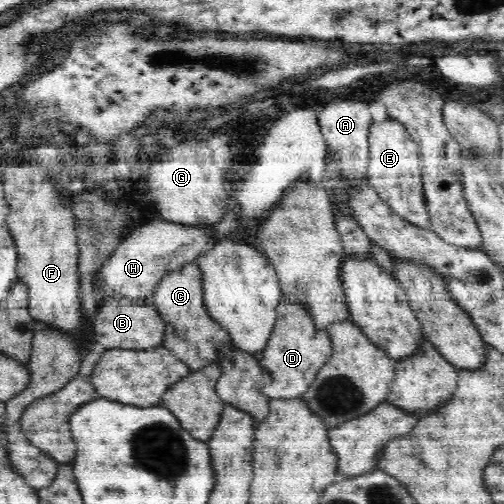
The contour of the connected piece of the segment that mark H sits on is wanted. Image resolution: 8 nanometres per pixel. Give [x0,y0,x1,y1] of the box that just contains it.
[96,221,216,303]

